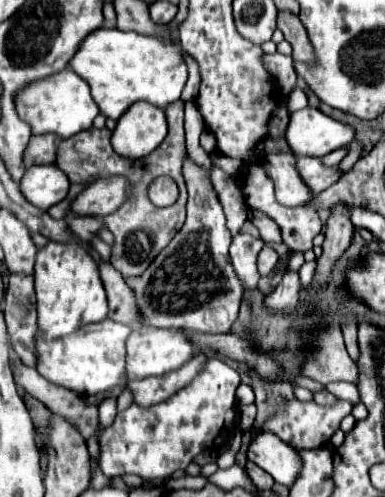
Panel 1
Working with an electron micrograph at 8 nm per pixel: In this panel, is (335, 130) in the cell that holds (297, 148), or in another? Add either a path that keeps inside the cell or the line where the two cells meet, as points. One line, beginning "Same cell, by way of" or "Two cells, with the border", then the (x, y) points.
Same cell, by way of (315, 131)

